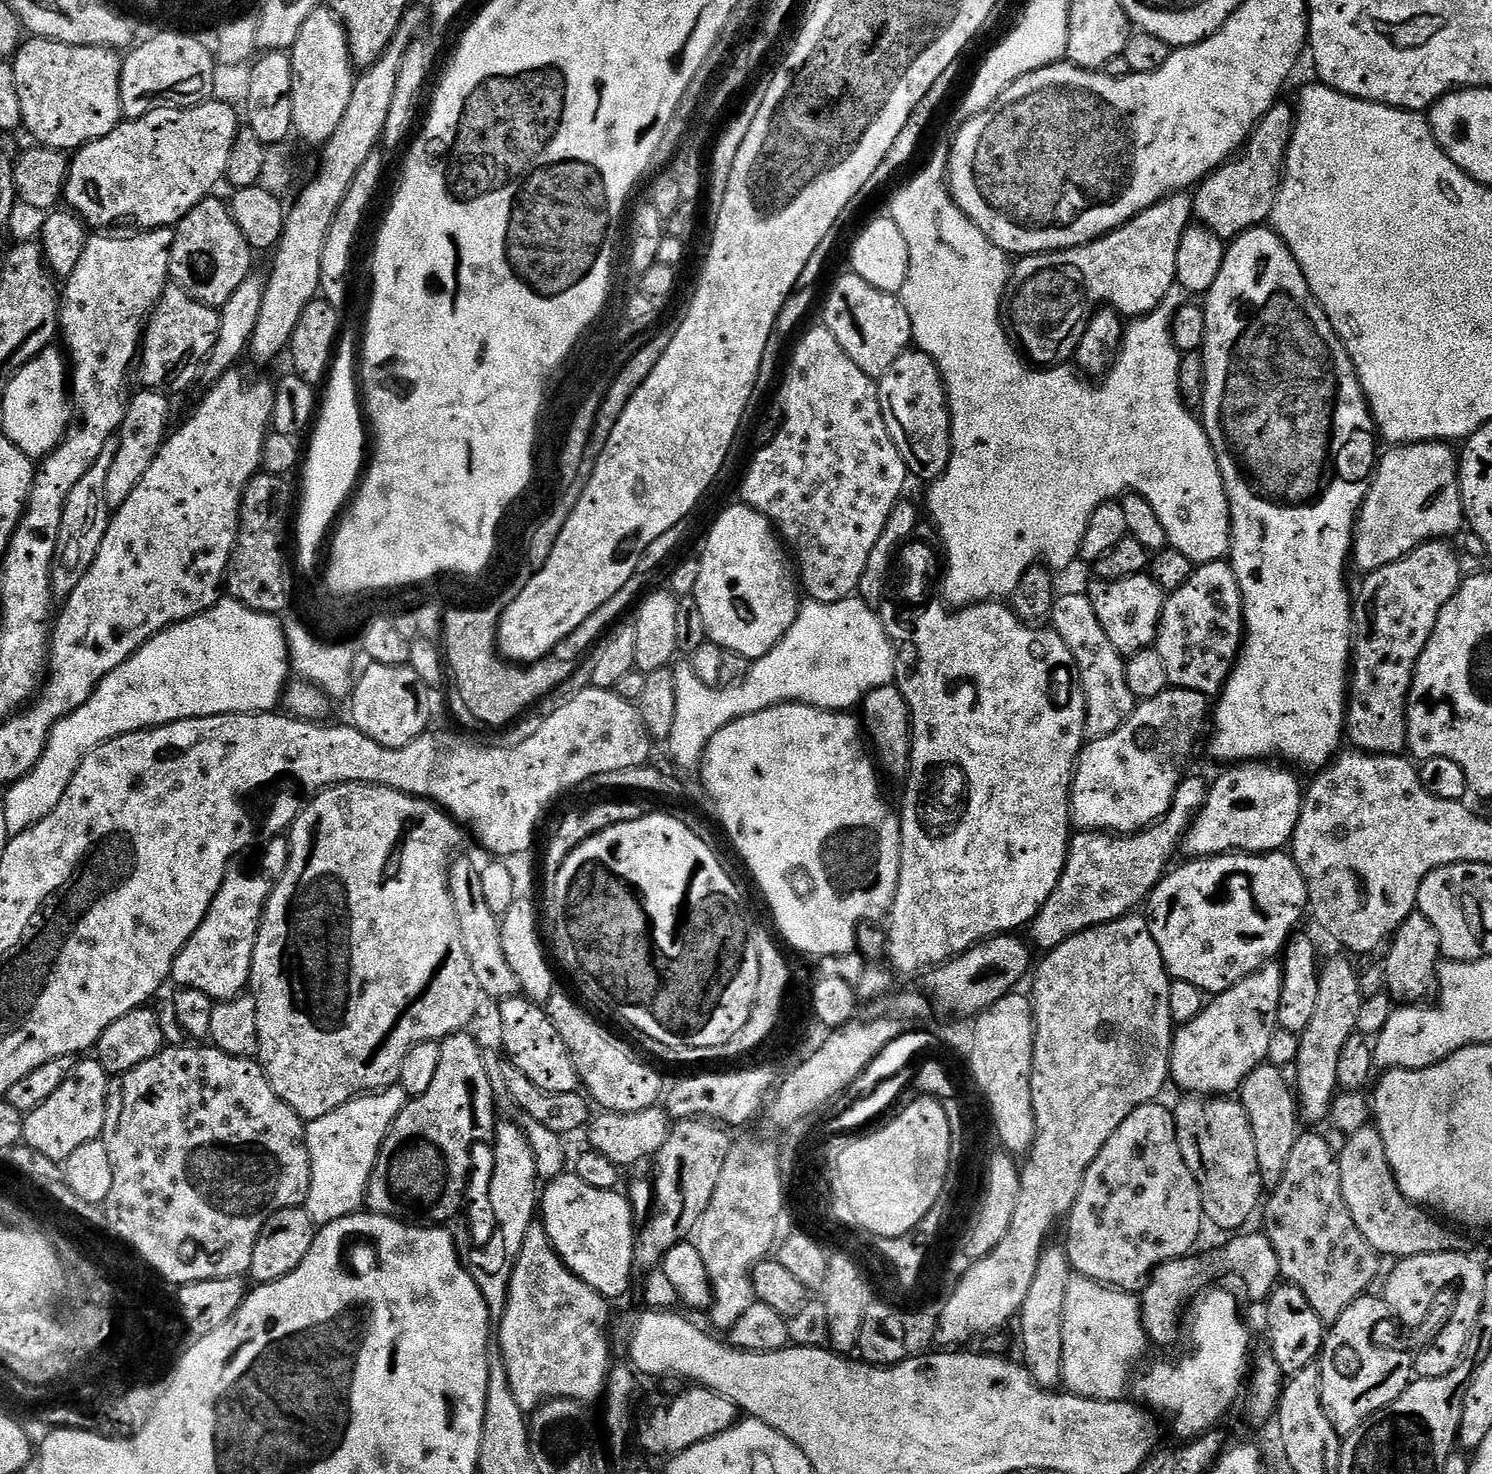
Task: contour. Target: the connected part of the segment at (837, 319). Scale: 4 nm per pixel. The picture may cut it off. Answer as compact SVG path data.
M845 272L845 276L833 282L824 300L823 327L838 338L838 346L850 354L854 366L861 368L867 376L882 377L913 343L910 314L906 314L906 306L899 295L870 286L870 282L857 272Z

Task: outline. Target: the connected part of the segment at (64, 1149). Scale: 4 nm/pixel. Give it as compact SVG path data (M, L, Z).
M84 1059L73 1068L68 1080L42 1102L42 1106L24 1117L23 1143L57 1162L68 1160L78 1146L86 1146L86 1142L101 1139L104 1134L110 1077L96 1059Z

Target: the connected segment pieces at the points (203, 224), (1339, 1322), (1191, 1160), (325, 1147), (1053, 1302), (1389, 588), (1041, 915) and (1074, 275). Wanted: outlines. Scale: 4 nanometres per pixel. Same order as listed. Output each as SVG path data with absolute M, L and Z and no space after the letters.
M216 199L198 202L198 206L175 225L168 275L175 287L186 289L194 299L219 310L253 271L254 249L243 236L231 207Z
M1372 1295L1360 1296L1341 1316L1335 1317L1336 1325L1327 1329L1318 1357L1324 1409L1341 1434L1354 1431L1375 1412L1394 1402L1414 1379L1413 1357L1380 1341L1376 1331L1390 1320L1390 1313L1383 1299Z
M1188 1094L1180 1099L1184 1100L1174 1104L1178 1146L1182 1150L1182 1158L1186 1158L1186 1166L1190 1166L1190 1170L1198 1182L1207 1223L1209 1225L1217 1224L1220 1228L1243 1229L1243 1224L1255 1212L1257 1215L1262 1204L1262 1197L1266 1192L1262 1174L1258 1170L1258 1153L1254 1147L1254 1130L1250 1126L1250 1118L1246 1114L1243 1104L1236 1098Z
M393 1086L375 1094L361 1094L330 1114L307 1121L312 1181L306 1207L313 1224L323 1226L338 1218L351 1216L365 1207L368 1184L380 1156L380 1147L409 1099L401 1087Z
M1045 1247L1040 1253L1038 1272L1030 1282L1026 1302L1022 1302L1018 1325L1024 1331L1022 1363L1039 1388L1055 1389L1064 1375L1064 1299L1070 1279L1068 1254L1063 1247Z
M1444 538L1428 540L1413 552L1407 552L1402 559L1363 577L1360 597L1357 595L1354 600L1354 643L1346 717L1347 739L1353 740L1356 743L1353 745L1361 752L1394 756L1405 751L1408 742L1408 692L1412 688L1416 663L1432 637L1438 614L1460 589L1460 556L1448 544L1451 543Z
M1185 775L1174 794L1170 810L1141 832L1113 834L1080 830L1071 837L1068 857L1058 886L1030 925L1031 943L1043 950L1057 948L1071 936L1109 924L1135 913L1164 879L1173 863L1172 855L1181 847L1184 835L1208 798L1209 785L1200 776Z
M1187 191L1174 192L1142 210L1122 227L1115 228L1113 232L1090 244L1083 244L1081 248L1065 248L1063 252L1042 252L1038 256L1019 257L1011 265L1008 274L1006 320L1023 355L1036 366L1063 365L1075 357L1076 347L1082 342L1082 334L1086 334L1086 326L1098 308L1111 306L1121 317L1135 318L1146 316L1160 307L1168 291L1176 284L1180 236L1190 226L1192 219L1192 196Z

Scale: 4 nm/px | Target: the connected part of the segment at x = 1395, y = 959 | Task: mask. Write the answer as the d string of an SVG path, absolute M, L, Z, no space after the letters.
M1419 910L1410 913L1406 922L1391 937L1387 945L1388 957L1385 958L1384 976L1388 979L1386 985L1393 1001L1403 1002L1408 1006L1416 1006L1438 988L1438 965L1441 963L1440 939L1430 922Z

